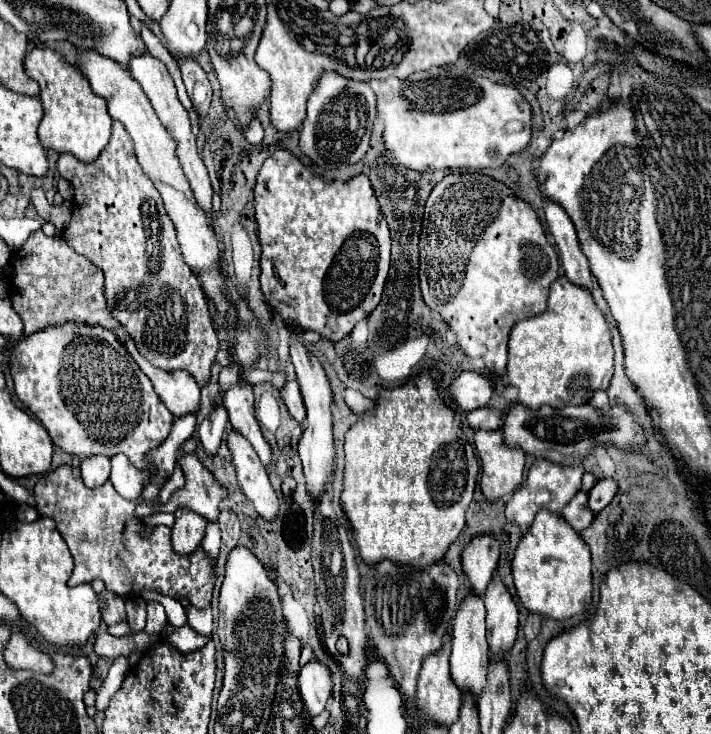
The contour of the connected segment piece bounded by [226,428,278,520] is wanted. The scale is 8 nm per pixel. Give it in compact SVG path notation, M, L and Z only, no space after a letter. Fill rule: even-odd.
M234 428L228 434L226 442L228 442L230 456L232 456L232 464L236 468L236 478L238 478L238 486L242 494L262 518L266 520L276 518L278 498L268 480L266 468L258 460L258 454L250 446L250 442Z

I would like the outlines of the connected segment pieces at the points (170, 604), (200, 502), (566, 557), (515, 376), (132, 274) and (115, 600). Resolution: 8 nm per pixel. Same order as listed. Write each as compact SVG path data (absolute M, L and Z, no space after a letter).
M146 592L144 594L144 600L146 602L159 602L163 605L167 619L170 620L170 624L176 627L182 627L188 623L185 609L178 600L164 596L161 594L154 594L154 592Z
M182 446L176 450L176 462L182 466L186 486L176 490L166 504L150 506L140 503L136 507L138 516L146 517L155 512L174 512L176 508L190 508L206 520L216 520L220 514L220 502L228 498L228 488L208 472L194 454L184 454Z
M546 510L536 514L530 530L514 552L512 578L516 596L530 614L562 622L574 616L582 618L584 612L588 612L592 600L590 550L560 514L550 514Z
M566 276L550 288L544 314L518 322L508 342L508 384L518 388L518 404L528 410L540 406L582 406L596 390L606 390L614 372L612 334L594 298L574 288Z
M113 121L110 144L104 148L102 156L94 164L78 164L74 156L60 156L58 172L62 178L70 180L76 190L72 220L62 236L74 252L86 256L104 272L106 306L114 320L122 324L126 334L134 340L138 352L152 366L164 372L186 370L194 376L200 388L208 386L212 376L210 370L218 354L218 338L210 322L206 296L200 290L200 282L196 280L194 272L184 262L180 244L176 240L174 222L166 214L162 196L138 164L134 142L122 123Z
M102 592L102 596L106 598L106 612L104 612L104 622L108 624L108 626L116 626L116 624L120 624L120 622L126 622L128 618L126 618L126 604L124 604L124 600L120 598L120 596L116 596L116 594L112 594L112 592Z

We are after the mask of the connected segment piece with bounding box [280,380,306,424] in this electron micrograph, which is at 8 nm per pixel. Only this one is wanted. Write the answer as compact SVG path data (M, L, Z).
M288 380L288 382L284 384L284 388L280 390L280 398L284 400L284 404L286 404L290 416L292 416L296 422L304 424L306 410L302 408L302 398L300 398L300 392L298 392L298 384L296 384L296 380Z

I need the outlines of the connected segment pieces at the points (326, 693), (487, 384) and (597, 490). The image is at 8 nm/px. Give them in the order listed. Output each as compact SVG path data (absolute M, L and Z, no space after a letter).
M318 660L308 662L298 674L298 692L306 712L312 718L318 716L326 708L326 702L332 692L330 670Z
M462 372L446 388L446 394L458 410L472 412L476 408L488 406L492 396L492 382L478 372Z
M604 478L604 480L598 480L594 484L594 488L590 490L590 496L588 496L588 508L598 514L600 510L604 510L610 500L614 498L614 492L616 492L616 484L612 478Z

